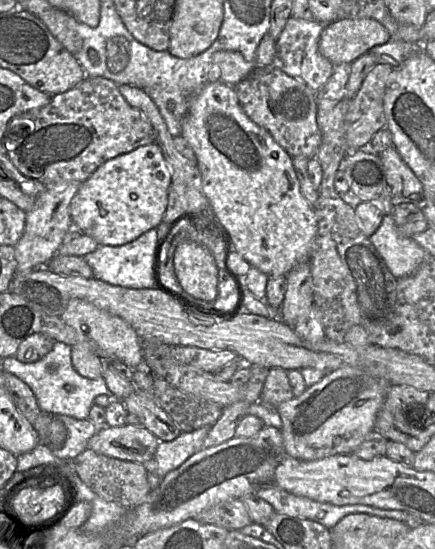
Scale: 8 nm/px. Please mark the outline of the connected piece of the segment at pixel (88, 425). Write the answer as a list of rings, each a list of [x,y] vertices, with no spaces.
[[[62,414],[56,416],[65,424],[67,438],[60,448],[53,449],[53,453],[62,460],[74,460],[87,448],[89,439],[100,429],[89,418],[79,420]]]

